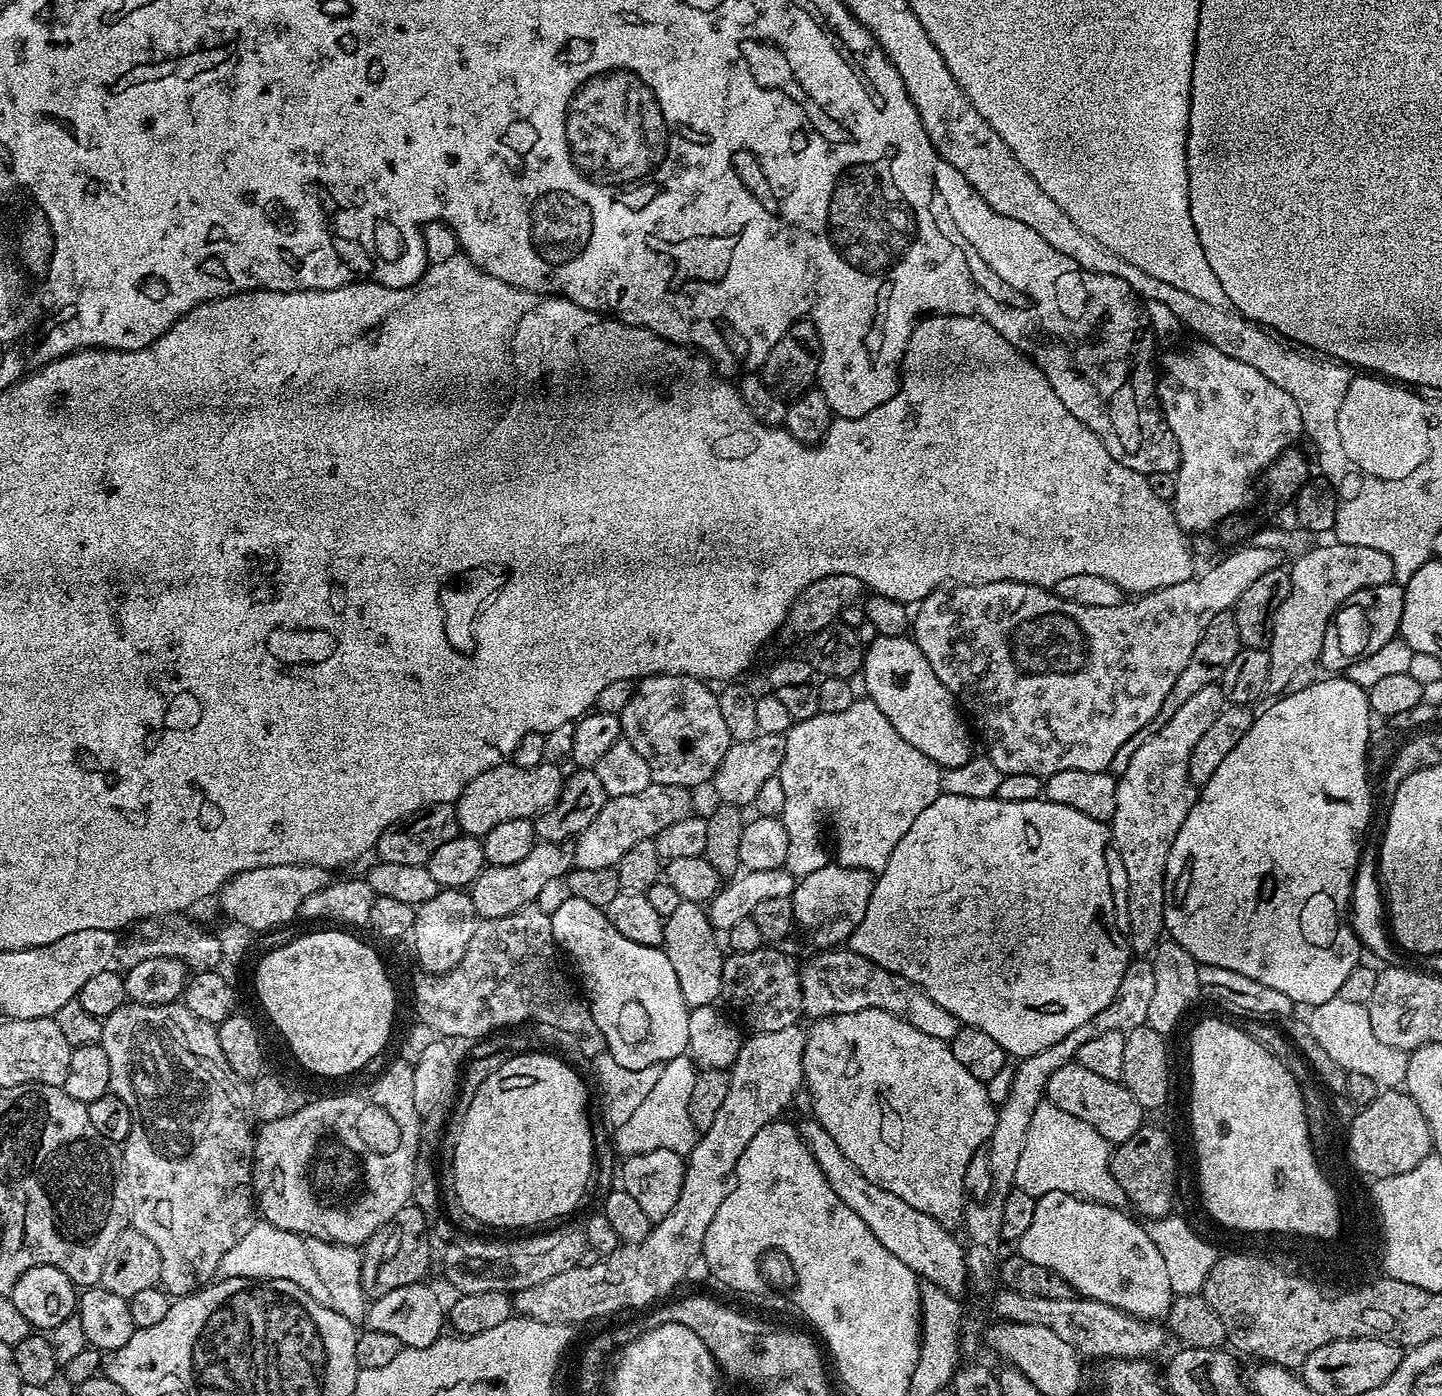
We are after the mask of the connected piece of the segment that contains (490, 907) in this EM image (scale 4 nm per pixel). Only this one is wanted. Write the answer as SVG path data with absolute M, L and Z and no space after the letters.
M538 842L522 858L522 862L514 862L510 866L488 866L481 871L479 880L474 885L476 915L485 920L497 920L509 916L526 905L539 901L544 887L560 872L560 848L556 844Z

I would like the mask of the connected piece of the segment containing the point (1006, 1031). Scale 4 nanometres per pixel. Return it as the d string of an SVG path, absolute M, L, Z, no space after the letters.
M944 792L944 793L943 793L943 794L942 794L942 795L940 795L940 796L939 796L939 797L938 797L938 798L934 798L934 802L930 802L930 806L926 806L926 810L922 810L922 814L918 814L918 818L914 818L914 822L913 822L913 823L912 823L912 825L910 825L910 830L906 830L906 834L902 834L902 842L898 842L898 846L894 846L894 850L893 850L893 851L892 851L892 852L891 852L891 854L889 854L889 856L888 856L888 860L887 860L887 862L886 862L886 863L884 863L884 866L883 866L883 868L881 868L881 869L880 869L880 871L879 871L879 873L878 873L878 875L877 875L877 876L876 876L876 877L875 877L875 880L874 880L874 883L873 883L873 885L872 885L872 893L871 893L871 894L870 894L870 902L869 902L869 903L868 903L868 905L867 905L867 906L866 906L866 914L865 914L865 915L864 915L864 917L863 917L863 918L862 918L862 922L861 922L861 923L860 923L860 926L859 926L859 927L858 927L858 928L855 928L855 929L854 929L854 931L852 931L852 936L851 936L851 937L850 937L850 938L849 938L849 939L848 939L848 940L847 940L847 942L846 942L846 944L847 944L847 947L849 947L849 948L851 948L851 949L852 949L852 951L853 951L853 952L858 952L858 953L860 953L860 954L862 954L862 955L863 955L863 956L865 956L865 957L866 957L866 958L870 958L870 959L871 959L871 960L872 960L872 961L873 961L873 962L874 962L874 963L876 963L876 964L877 964L877 965L878 965L878 966L882 966L882 967L883 967L883 968L885 968L885 969L886 969L886 970L890 970L890 971L891 971L891 972L893 972L893 973L894 973L894 974L898 974L898 975L899 975L899 976L905 976L905 978L906 978L906 979L907 979L907 980L909 980L909 981L910 981L910 982L914 982L914 983L915 983L915 984L916 984L916 985L918 985L918 987L919 987L919 988L923 988L923 989L924 989L924 991L926 991L926 992L928 992L928 993L929 993L929 994L930 994L930 998L934 998L934 1002L938 1002L938 1006L942 1006L942 1007L943 1007L943 1008L945 1008L945 1009L946 1009L946 1010L950 1010L950 1014L954 1014L954 1018L958 1018L958 1019L959 1019L959 1020L960 1020L960 1022L961 1022L961 1025L964 1025L964 1026L967 1026L967 1027L970 1027L970 1028L977 1028L977 1029L978 1029L978 1030L983 1030L983 1031L985 1031L985 1033L986 1033L986 1034L990 1034L990 1038L994 1038L994 1042L998 1042L998 1046L1002 1046L1002 1050L1003 1050L1003 1051L1004 1051L1004 1052L1005 1052L1005 1053L1006 1053L1006 1054L1007 1054L1007 1055L1008 1055L1008 1056L1009 1056L1009 1057L1012 1057L1012 1056L1016 1056L1016 1057L1015 1057L1015 1058L1023 1058L1023 1057L1025 1057L1025 1056L1033 1056L1033 1055L1034 1055L1034 1054L1038 1054L1038 1053L1039 1053L1039 1052L1041 1052L1041 1051L1042 1051L1042 1050L1046 1050L1046 1046L1054 1046L1054 1042L1058 1042L1058 1041L1059 1041L1059 1040L1061 1040L1061 1038L1063 1038L1063 1037L1064 1037L1064 1036L1065 1036L1065 1035L1066 1035L1066 1034L1070 1034L1070 1030L1078 1030L1078 1026L1082 1026L1082 1025L1083 1025L1083 1024L1088 1024L1088 1023L1089 1023L1089 1022L1090 1022L1090 1018L1094 1018L1094 1014L1098 1014L1098 1013L1099 1013L1099 1012L1101 1012L1101 1011L1102 1011L1102 1010L1106 1010L1106 1006L1110 1006L1110 1002L1111 1002L1111 1001L1112 1001L1112 1000L1113 1000L1113 999L1114 999L1114 998L1115 998L1115 996L1116 996L1116 995L1117 995L1117 994L1118 994L1118 990L1119 990L1119 989L1120 989L1120 987L1121 987L1121 986L1122 986L1122 978L1123 978L1123 977L1124 977L1124 975L1125 975L1125 974L1126 974L1126 970L1127 970L1127 969L1128 969L1128 966L1129 966L1129 963L1130 963L1130 955L1129 955L1129 956L1128 956L1128 952L1129 952L1129 953L1130 953L1130 944L1129 944L1129 941L1128 941L1128 940L1127 940L1127 942L1126 942L1126 941L1124 941L1124 936L1125 936L1125 933L1124 933L1124 932L1123 932L1123 931L1122 931L1122 928L1121 928L1121 932L1122 932L1122 933L1120 933L1120 928L1119 928L1119 926L1118 926L1118 925L1116 925L1116 900L1115 900L1115 898L1114 898L1114 897L1112 897L1112 876L1111 876L1111 874L1110 874L1110 873L1108 873L1108 852L1109 852L1109 856L1110 856L1110 832L1109 832L1109 829L1108 829L1108 828L1107 828L1107 827L1106 827L1106 824L1105 824L1105 821L1103 821L1103 820L1095 820L1095 819L1094 819L1094 818L1086 818L1086 814L1078 814L1078 810L1074 810L1074 809L1073 809L1073 808L1071 808L1071 807L1070 807L1070 806L1062 806L1062 805L1061 805L1061 804L1055 804L1055 803L1054 803L1054 802L1050 802L1050 801L1049 801L1049 800L1045 800L1045 799L1043 799L1043 798L1041 798L1041 799L1038 799L1038 800L1027 800L1027 801L1026 801L1026 802L1006 802L1006 801L1005 801L1005 800L998 800L998 799L996 799L996 797L995 797L995 796L987 796L987 797L986 797L986 798L962 798L962 797L961 797L961 796L959 796L959 795L958 795L958 794L950 794L950 793L949 793L949 792Z

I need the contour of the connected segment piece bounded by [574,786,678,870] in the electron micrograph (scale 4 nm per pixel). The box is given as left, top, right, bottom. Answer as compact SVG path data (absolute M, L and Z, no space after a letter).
M653 786L638 794L626 794L605 799L602 810L575 837L575 867L582 870L602 870L619 865L634 845L645 838L655 838L678 818L676 800L671 791L663 786Z

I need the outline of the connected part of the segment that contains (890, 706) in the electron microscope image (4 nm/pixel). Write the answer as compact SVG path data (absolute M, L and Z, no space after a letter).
M908 634L877 635L875 639L862 656L867 697L884 711L901 736L910 742L910 746L922 750L922 754L939 764L941 769L956 768L966 763L970 758L969 725L958 707L956 697L950 689L942 686L938 674L934 674L930 662L926 662L926 654L922 654L915 639Z

